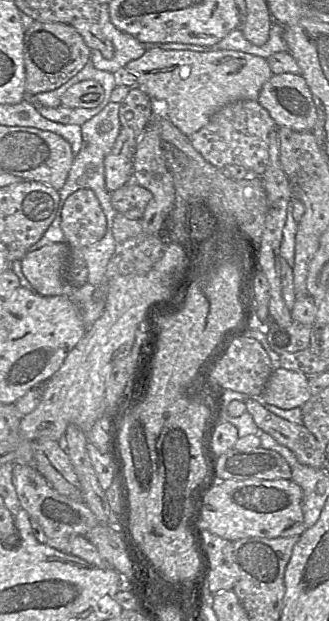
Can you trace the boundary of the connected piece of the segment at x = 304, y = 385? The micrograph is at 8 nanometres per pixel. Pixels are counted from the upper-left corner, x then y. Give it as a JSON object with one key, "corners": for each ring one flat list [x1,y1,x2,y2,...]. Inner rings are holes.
{"corners":[[284,368,272,371,261,394,265,402,281,409,302,407,312,396,309,391,309,376]]}

